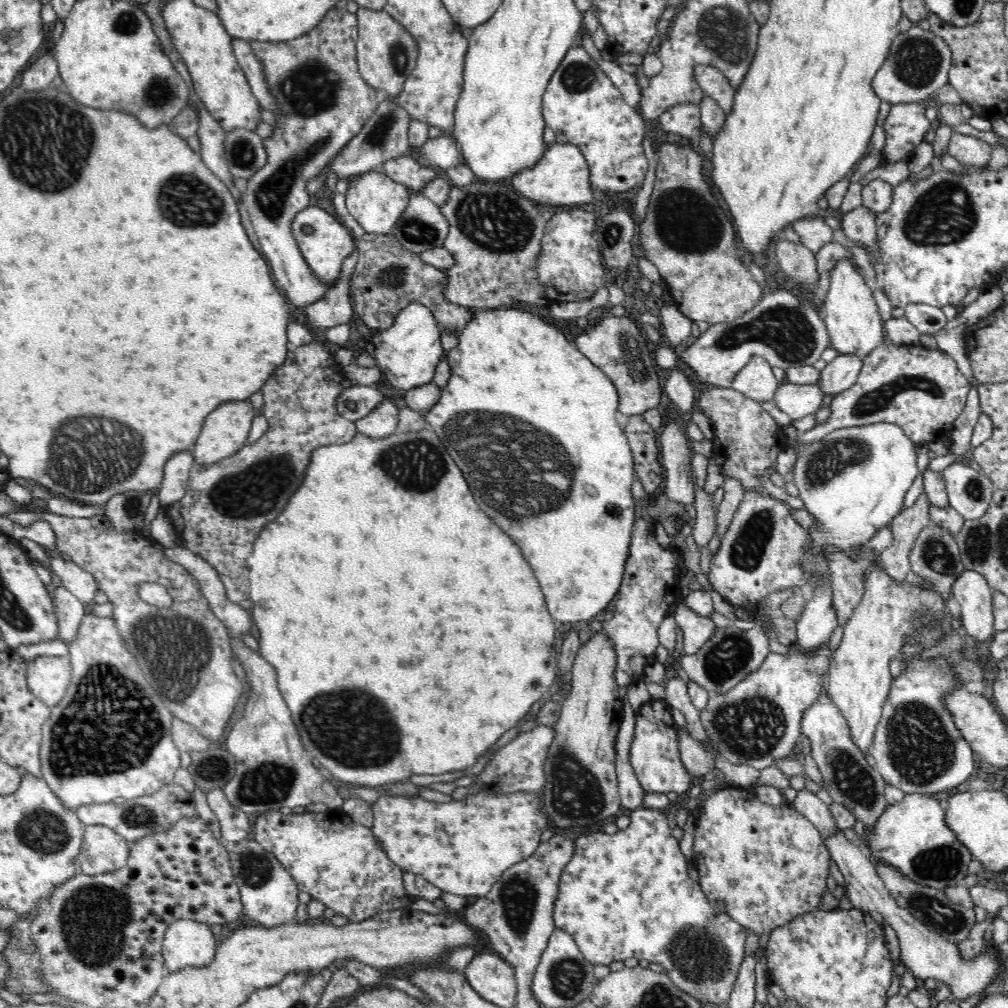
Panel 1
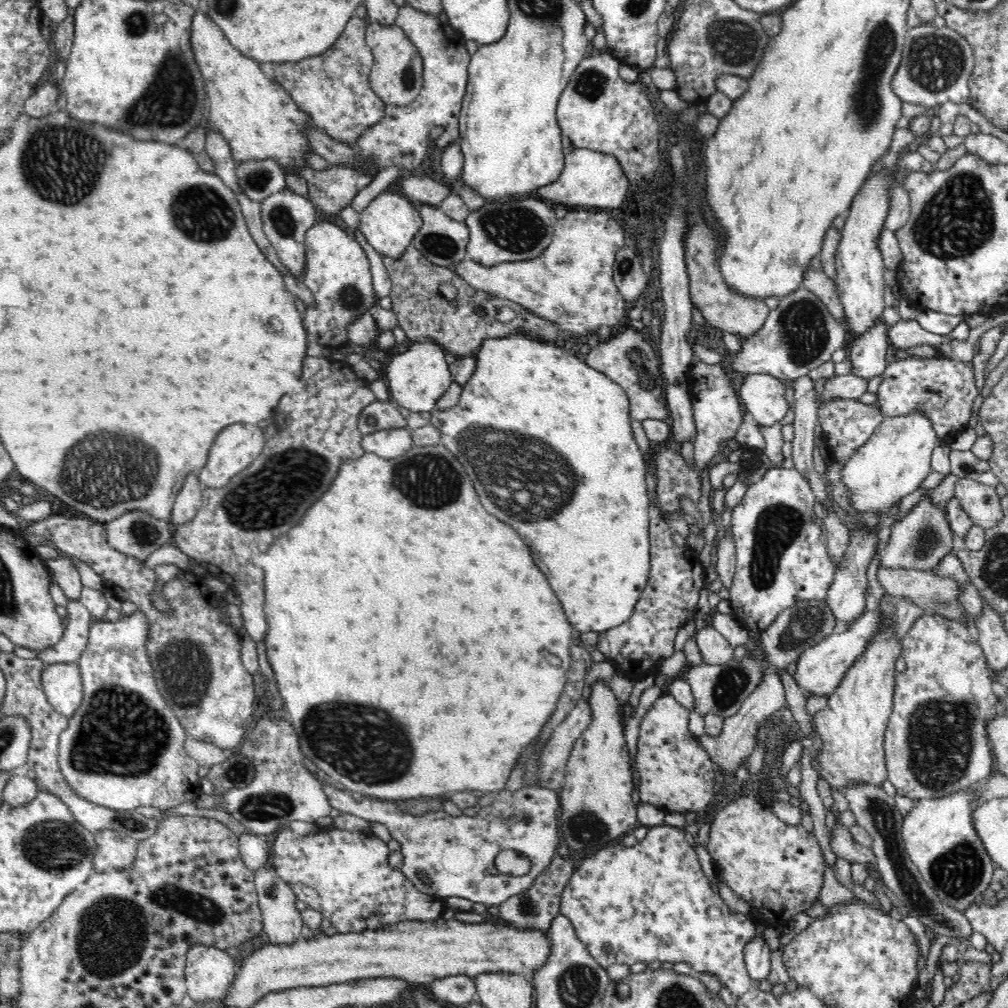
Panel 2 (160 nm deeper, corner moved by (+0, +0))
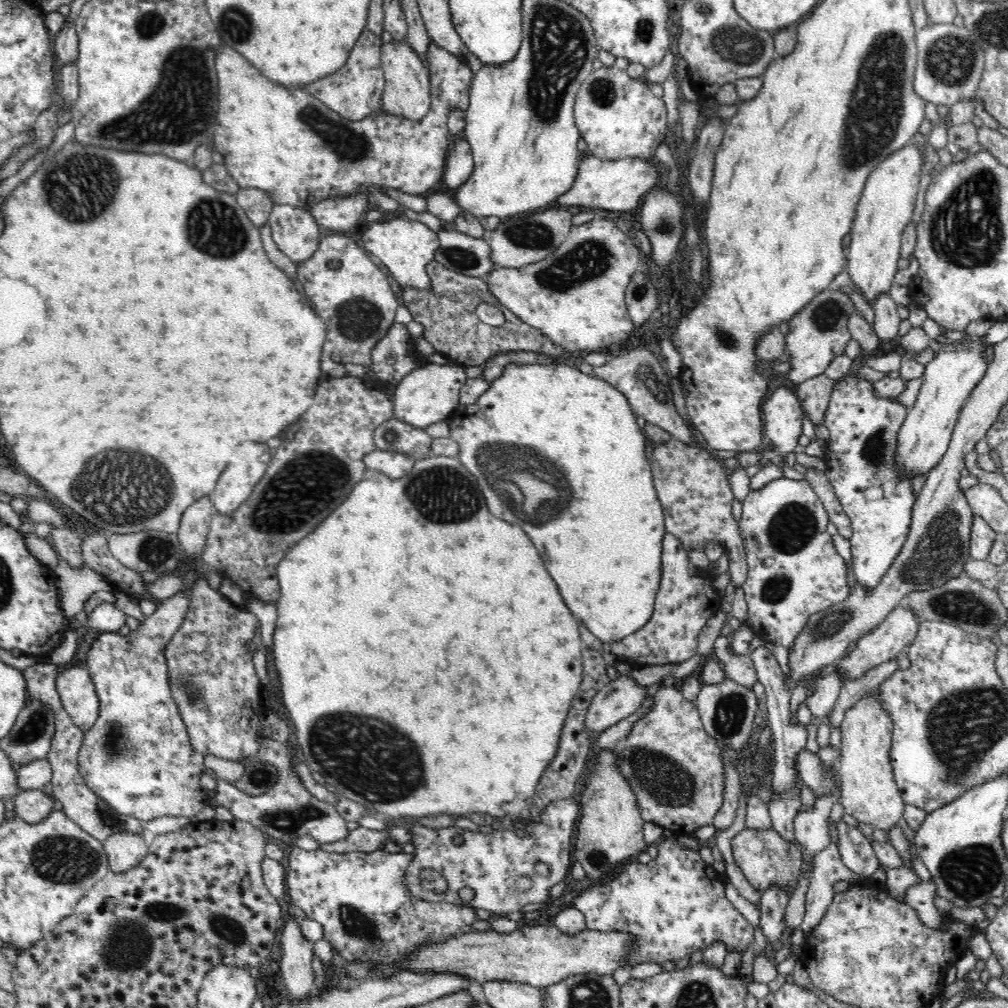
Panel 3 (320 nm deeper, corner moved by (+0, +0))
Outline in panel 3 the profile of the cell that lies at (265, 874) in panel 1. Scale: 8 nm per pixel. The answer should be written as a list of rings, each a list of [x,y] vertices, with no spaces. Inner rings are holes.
[[[286,920],[277,942],[281,945],[279,976],[284,980],[288,998],[300,1000],[315,992],[312,969],[313,944],[302,935],[299,920]]]

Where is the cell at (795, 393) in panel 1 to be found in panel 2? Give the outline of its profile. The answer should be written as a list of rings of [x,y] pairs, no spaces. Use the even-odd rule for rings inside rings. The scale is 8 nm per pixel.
[[[852,373],[835,375],[820,390],[820,395],[817,392],[819,404],[828,400],[836,400],[836,398],[856,399],[868,392],[868,379],[852,375]]]

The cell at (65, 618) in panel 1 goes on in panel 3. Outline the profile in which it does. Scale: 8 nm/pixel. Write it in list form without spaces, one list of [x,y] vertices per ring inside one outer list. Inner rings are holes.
[[[53,527],[50,532],[52,536],[52,544],[62,561],[66,561],[66,564],[79,569],[84,564],[82,556],[81,545],[83,544],[83,538],[90,534],[88,531],[75,530],[70,531],[70,528]]]

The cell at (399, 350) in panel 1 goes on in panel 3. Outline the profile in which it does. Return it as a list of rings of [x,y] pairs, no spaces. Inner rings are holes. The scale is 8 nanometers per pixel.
[[[449,360],[447,364],[422,363],[420,368],[406,374],[394,392],[393,416],[398,421],[410,424],[416,429],[426,429],[437,422],[447,422],[460,410],[460,390],[466,384],[463,366]]]

